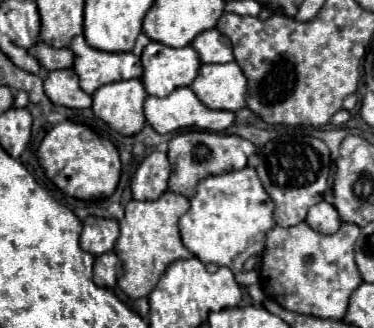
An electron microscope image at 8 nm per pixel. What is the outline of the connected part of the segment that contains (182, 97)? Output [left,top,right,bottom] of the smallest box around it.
[145,86,235,134]

